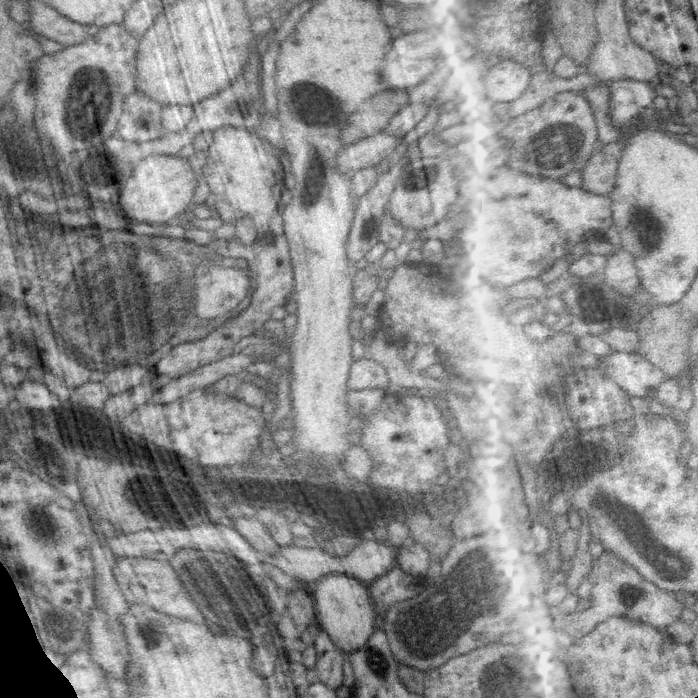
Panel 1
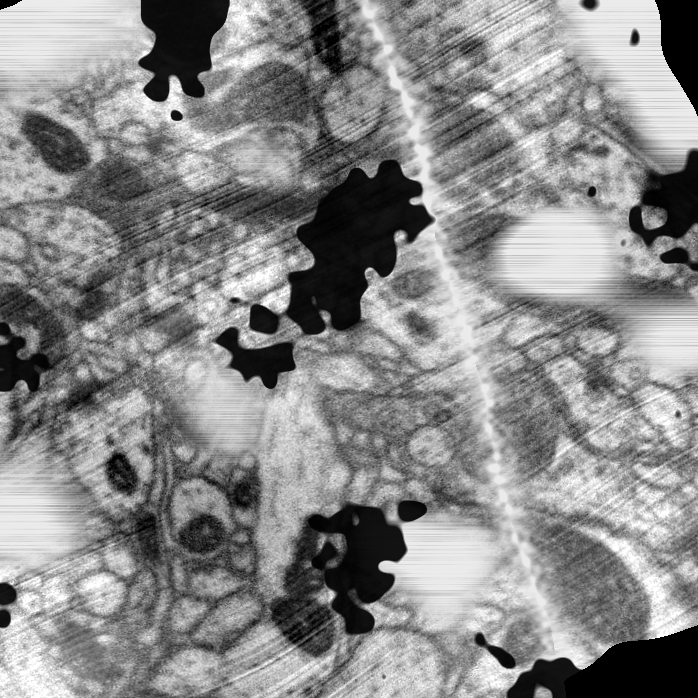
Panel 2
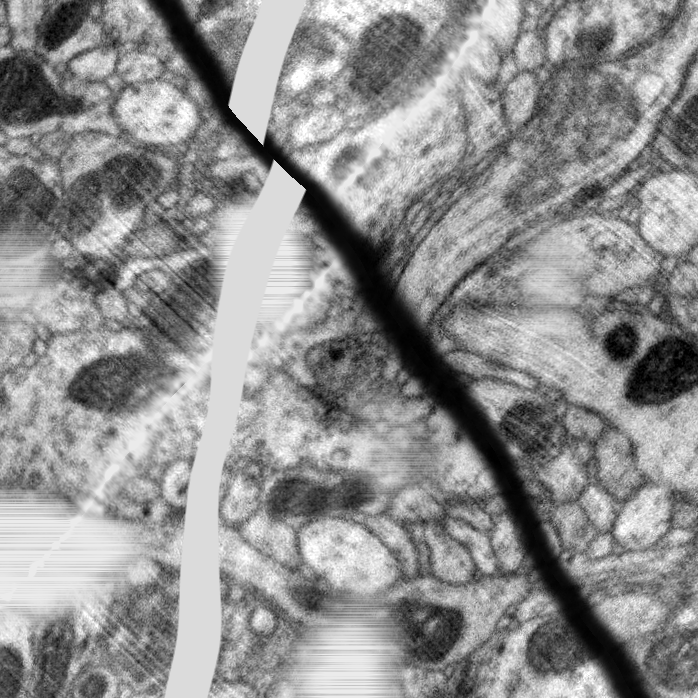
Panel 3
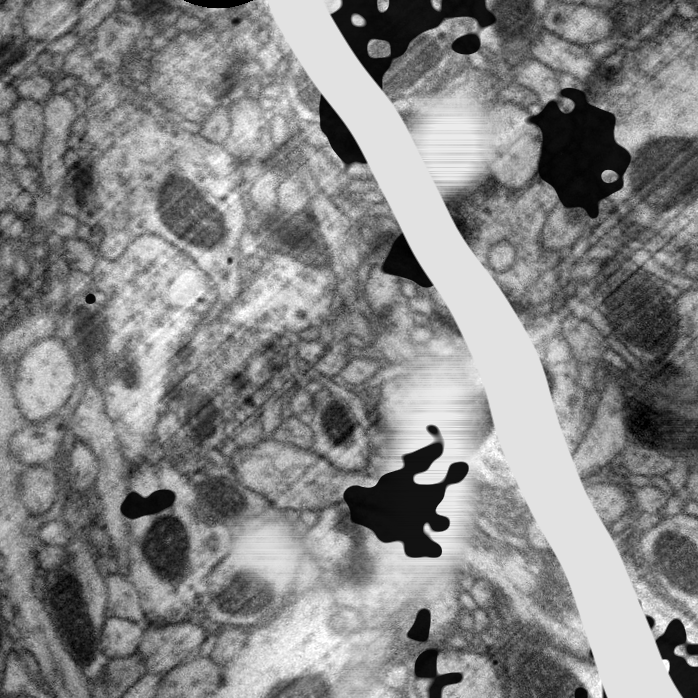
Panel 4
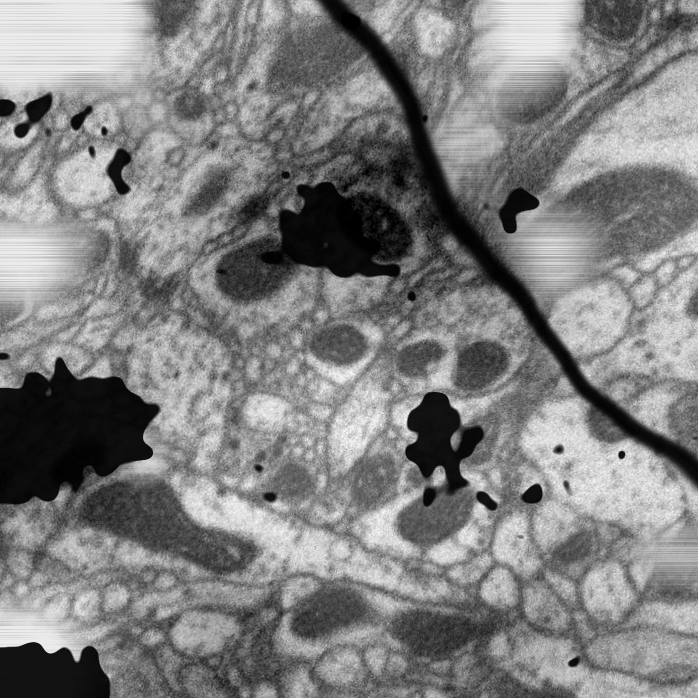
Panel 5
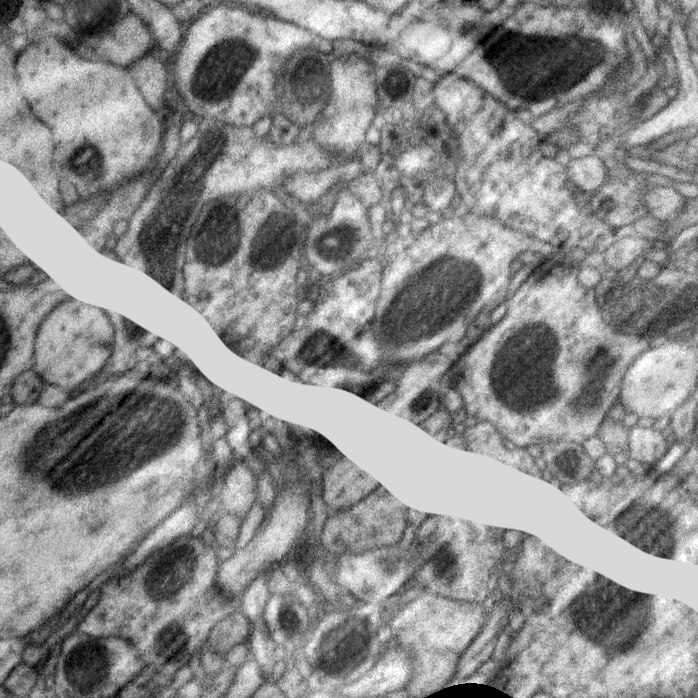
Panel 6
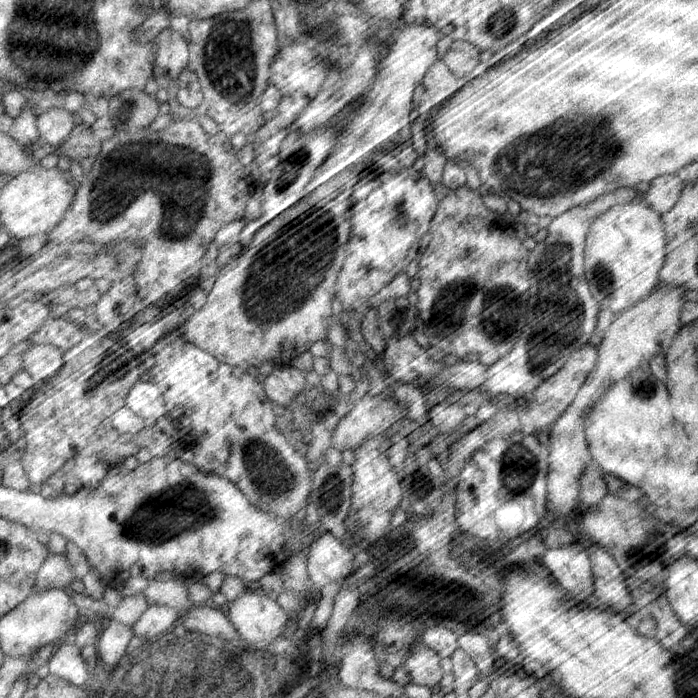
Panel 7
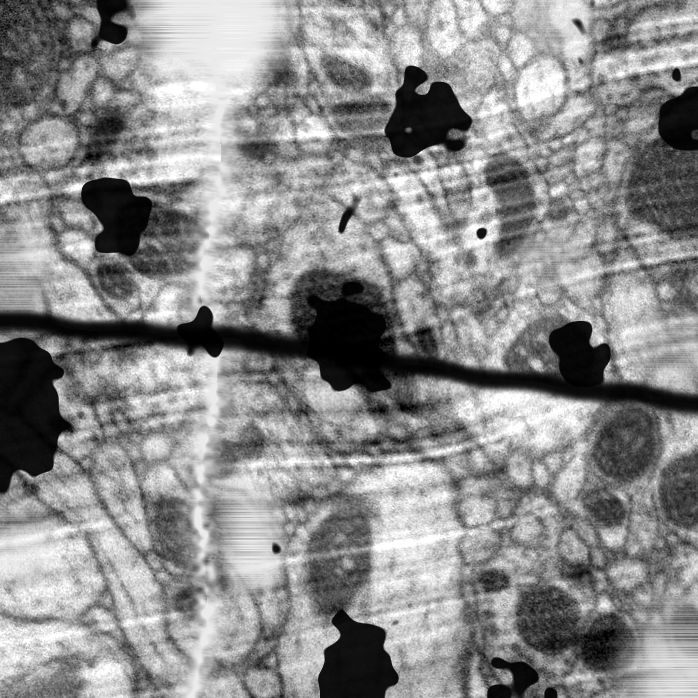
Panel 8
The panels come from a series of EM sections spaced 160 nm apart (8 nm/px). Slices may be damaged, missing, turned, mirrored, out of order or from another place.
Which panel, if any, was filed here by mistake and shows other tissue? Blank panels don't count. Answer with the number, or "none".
none

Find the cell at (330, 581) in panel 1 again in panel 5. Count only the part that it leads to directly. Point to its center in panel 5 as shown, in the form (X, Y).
(96, 172)

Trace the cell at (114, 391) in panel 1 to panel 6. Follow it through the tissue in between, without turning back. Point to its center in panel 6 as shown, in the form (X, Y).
(238, 495)

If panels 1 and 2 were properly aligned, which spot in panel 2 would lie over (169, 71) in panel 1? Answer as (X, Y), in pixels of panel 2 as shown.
(431, 651)

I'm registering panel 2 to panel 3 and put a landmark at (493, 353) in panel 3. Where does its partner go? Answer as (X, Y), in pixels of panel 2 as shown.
(267, 491)

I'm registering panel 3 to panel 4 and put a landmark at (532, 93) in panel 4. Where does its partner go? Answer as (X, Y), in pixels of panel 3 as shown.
(92, 81)

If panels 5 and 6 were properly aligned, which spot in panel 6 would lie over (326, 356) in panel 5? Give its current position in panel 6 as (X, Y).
(370, 228)

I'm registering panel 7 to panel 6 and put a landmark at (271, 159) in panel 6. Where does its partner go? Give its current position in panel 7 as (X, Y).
(450, 395)

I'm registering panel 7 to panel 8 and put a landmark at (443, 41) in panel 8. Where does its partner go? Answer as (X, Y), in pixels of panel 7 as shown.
(2, 328)

